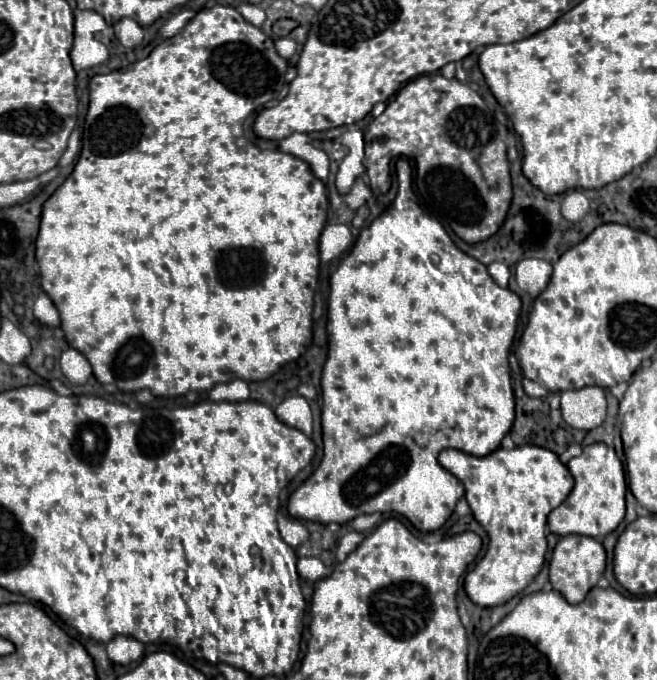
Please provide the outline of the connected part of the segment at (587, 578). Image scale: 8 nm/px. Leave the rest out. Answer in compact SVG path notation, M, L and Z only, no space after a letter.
M571 534L559 538L553 550L553 558L549 562L549 582L553 590L557 590L569 604L579 604L585 600L587 592L593 586L597 586L597 580L603 576L603 570L605 570L605 548L601 546L601 542L589 536Z

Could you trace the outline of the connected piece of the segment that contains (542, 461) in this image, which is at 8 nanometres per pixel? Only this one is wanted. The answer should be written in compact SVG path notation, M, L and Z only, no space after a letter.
M517 446L511 450L497 448L495 452L477 458L465 454L461 450L443 450L439 454L439 464L457 476L465 486L465 498L475 520L485 528L489 534L489 548L485 556L475 564L475 568L465 576L465 592L469 600L477 606L499 606L517 596L525 586L533 582L545 562L545 528L547 516L553 508L557 508L573 488L573 476L569 474L567 466L559 462L557 454L539 446Z

